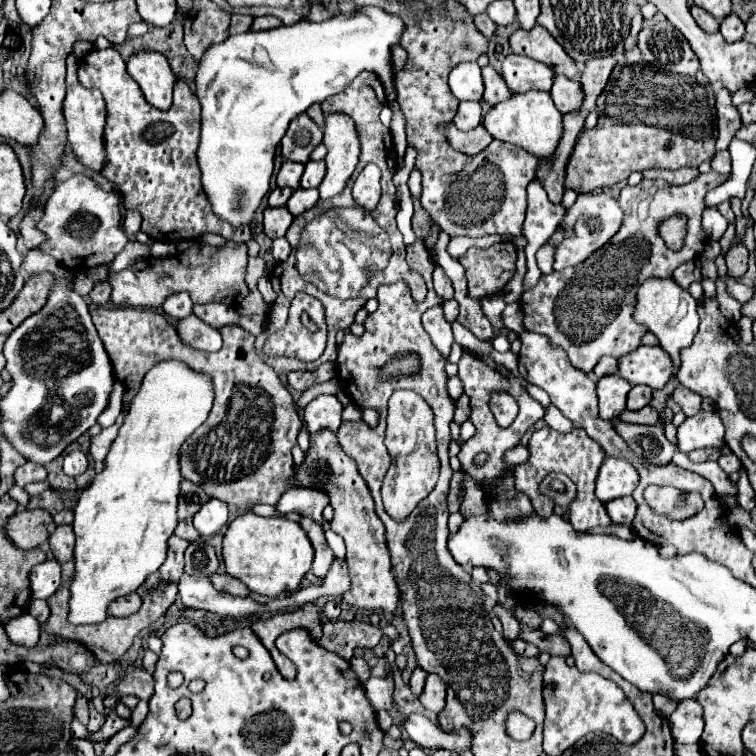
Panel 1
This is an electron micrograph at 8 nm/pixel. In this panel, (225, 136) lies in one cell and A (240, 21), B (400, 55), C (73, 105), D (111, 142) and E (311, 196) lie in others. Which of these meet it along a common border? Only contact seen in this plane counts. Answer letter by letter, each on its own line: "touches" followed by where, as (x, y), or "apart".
A: touches (238, 33)
B: touches (390, 58)
C: apart
D: touches (200, 172)
E: apart

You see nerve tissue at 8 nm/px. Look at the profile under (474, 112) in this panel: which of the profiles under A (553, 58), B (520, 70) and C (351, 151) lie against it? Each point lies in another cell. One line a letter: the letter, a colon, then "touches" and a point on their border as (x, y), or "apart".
A: apart
B: apart
C: apart

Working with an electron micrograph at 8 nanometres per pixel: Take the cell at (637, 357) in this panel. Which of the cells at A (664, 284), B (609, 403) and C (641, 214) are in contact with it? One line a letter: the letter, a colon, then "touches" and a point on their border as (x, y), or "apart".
A: touches (670, 357)
B: touches (624, 378)
C: touches (628, 352)

